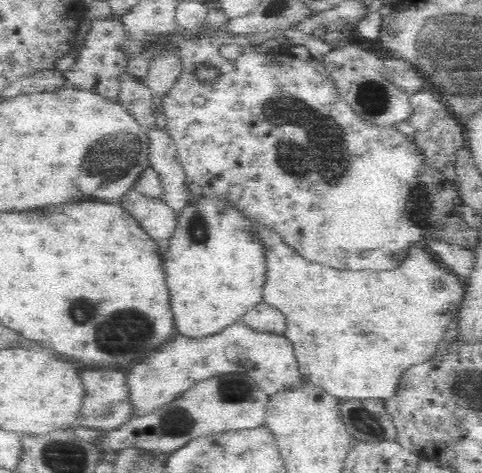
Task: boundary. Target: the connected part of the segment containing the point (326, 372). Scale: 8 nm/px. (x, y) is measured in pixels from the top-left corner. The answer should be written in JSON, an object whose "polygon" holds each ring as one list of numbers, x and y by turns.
{"polygon":[[260,227,260,239,266,245,266,261,268,261,268,275,266,275,266,285,264,285,264,301,274,305,276,309,280,309,286,315,286,319,288,319,286,337,294,343,294,353,296,353,296,359,298,359,298,365,300,365,300,373,306,375,310,383,320,385,326,393,330,393,330,395,334,395,338,399,384,399,385,401,386,399,394,398,399,393,398,381,400,381,400,377,410,367,420,365,420,363,428,363,436,355,438,345,446,337,448,325,454,319,454,313,456,313,461,304,464,286,462,278,448,271,425,247,424,249,411,248,408,251,408,259,398,269,394,269,394,271,378,271,378,273,376,271,360,271,360,273,352,273,352,271,326,269,326,267,320,267,316,263,310,263,310,261,302,259,292,247,288,247,282,241,282,237,278,233,274,233,268,227]]}

